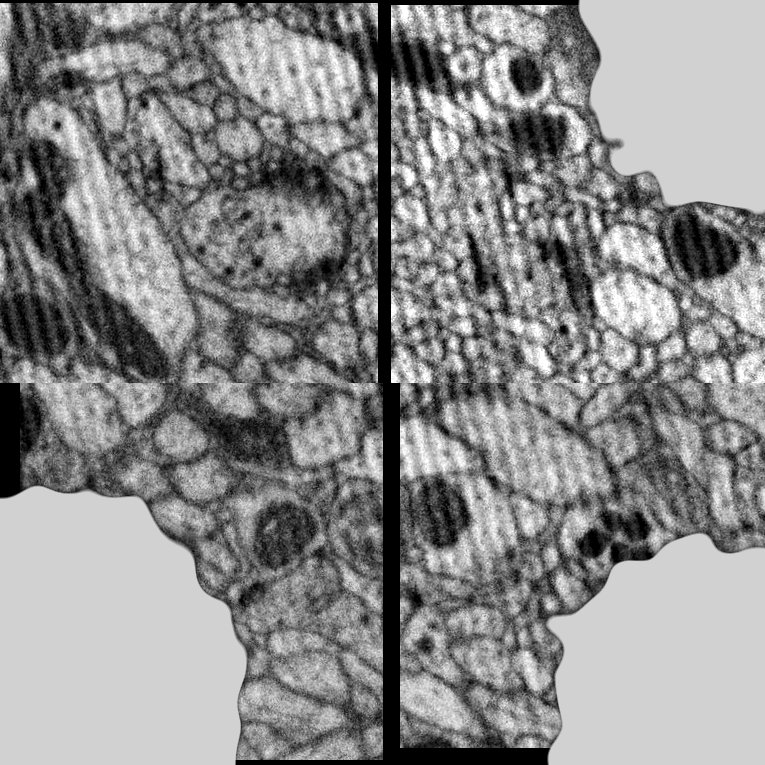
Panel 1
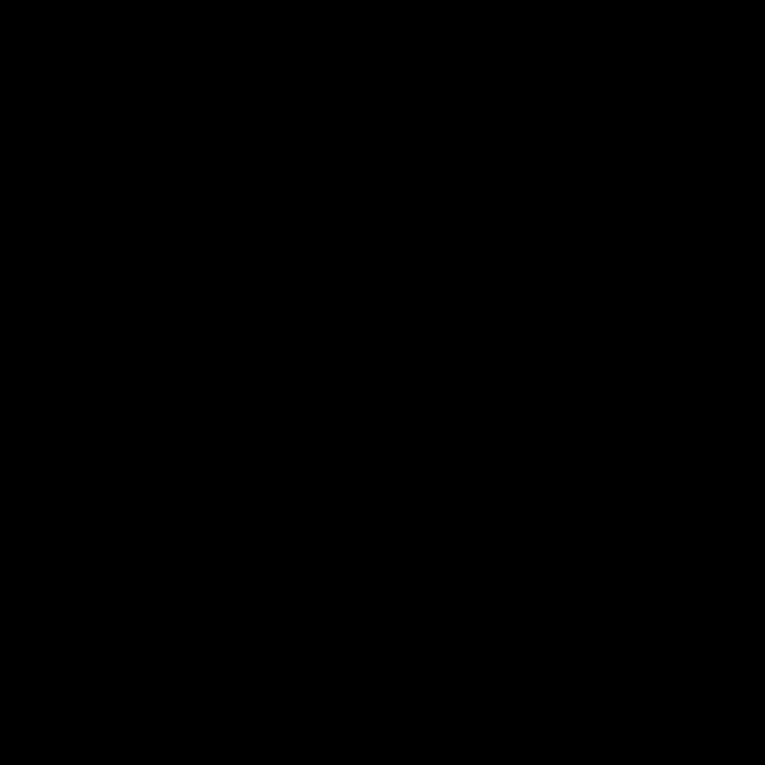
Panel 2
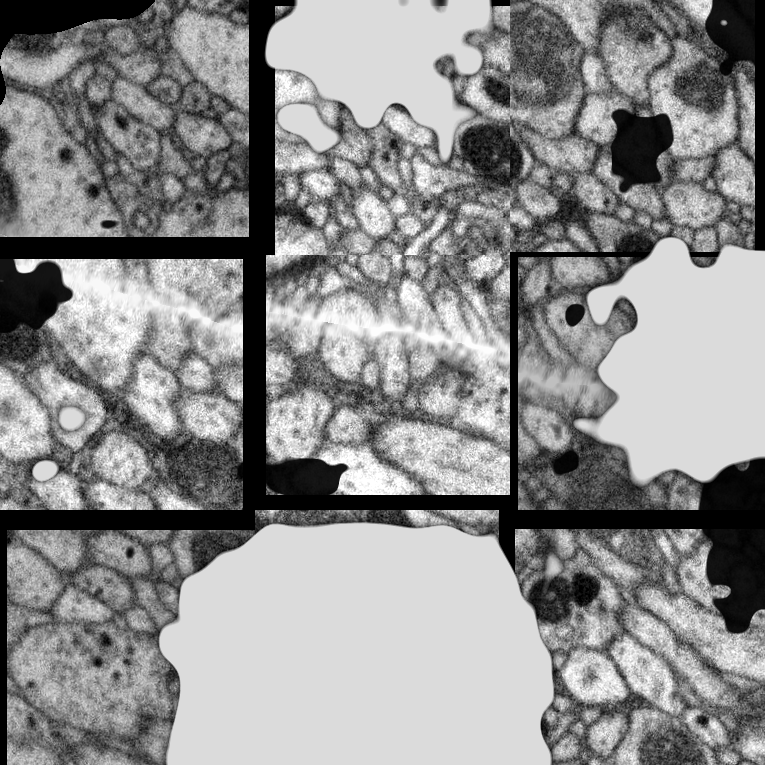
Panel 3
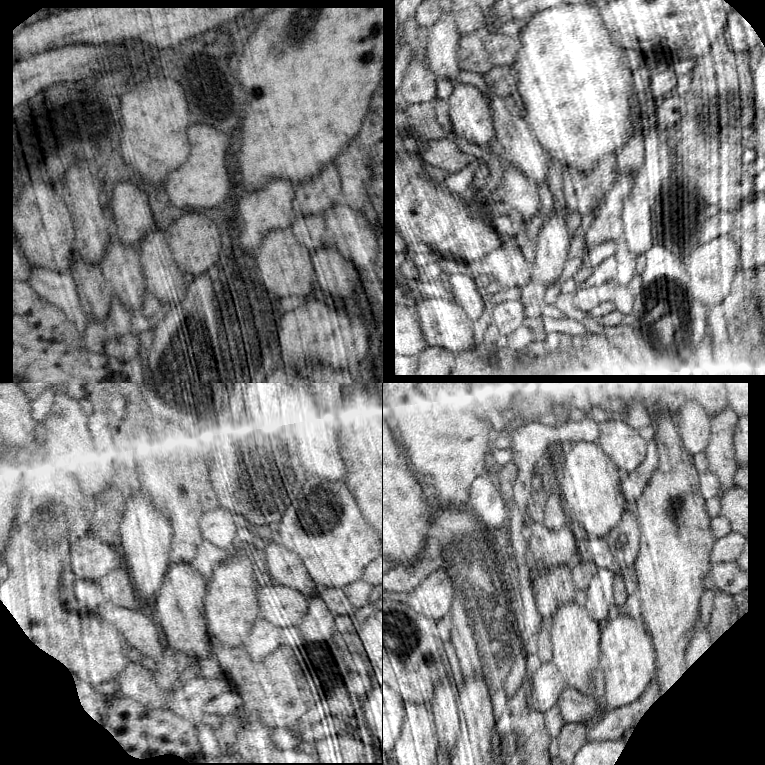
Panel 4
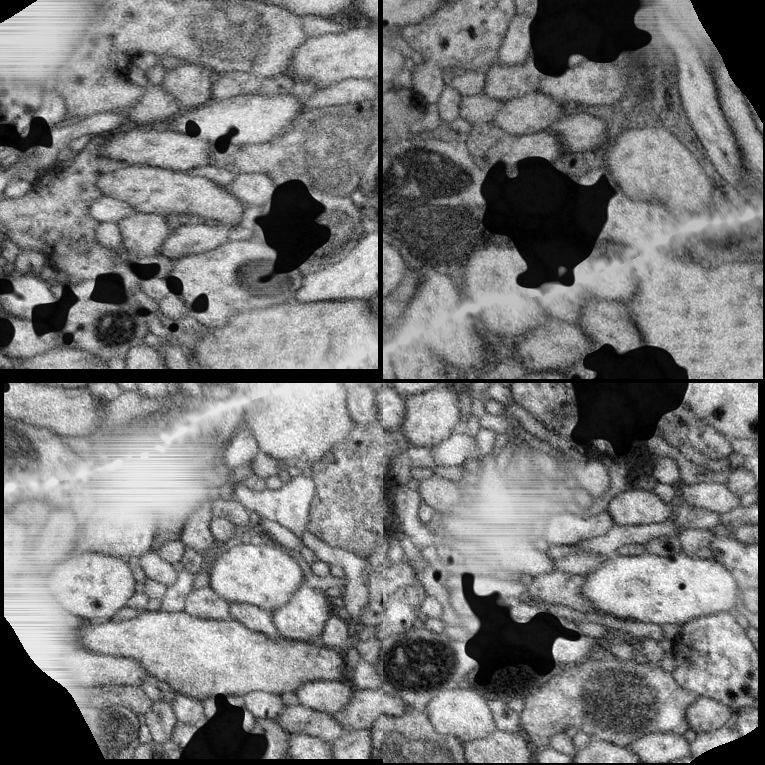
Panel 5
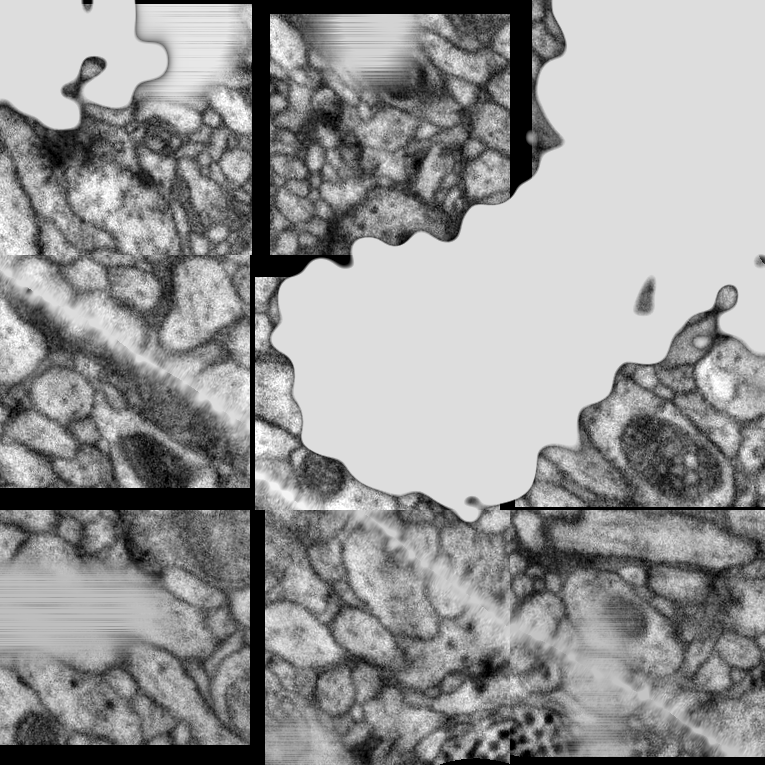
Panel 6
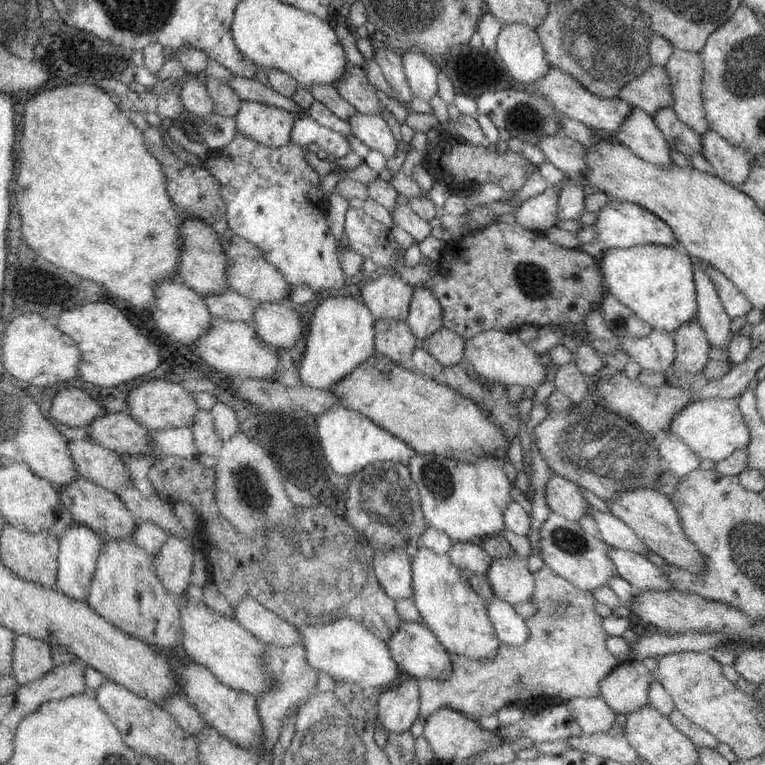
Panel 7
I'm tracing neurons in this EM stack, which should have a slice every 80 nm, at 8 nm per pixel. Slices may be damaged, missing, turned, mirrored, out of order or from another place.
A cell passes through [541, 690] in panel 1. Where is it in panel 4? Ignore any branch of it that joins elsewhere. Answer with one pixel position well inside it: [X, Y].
[263, 640]

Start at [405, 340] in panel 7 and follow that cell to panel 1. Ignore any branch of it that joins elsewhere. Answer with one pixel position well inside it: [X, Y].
[335, 343]

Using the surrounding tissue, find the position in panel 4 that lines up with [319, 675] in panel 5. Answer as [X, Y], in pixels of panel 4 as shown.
[675, 425]

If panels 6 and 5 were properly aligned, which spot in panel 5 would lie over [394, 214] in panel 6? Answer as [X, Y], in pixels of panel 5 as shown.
[368, 533]

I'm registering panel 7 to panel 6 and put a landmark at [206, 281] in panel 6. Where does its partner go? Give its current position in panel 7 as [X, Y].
[350, 327]

